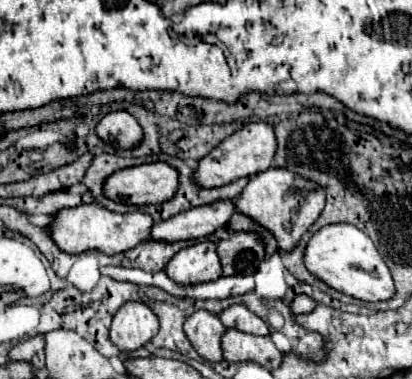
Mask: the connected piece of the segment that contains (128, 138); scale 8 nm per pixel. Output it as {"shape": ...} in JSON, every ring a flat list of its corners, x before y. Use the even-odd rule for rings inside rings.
{"shape":[[113,111,113,113,105,115,97,123,95,133,99,135,99,139,103,139,105,143,119,147,119,149,133,149,135,145,139,145,141,137,143,137,141,125,127,111]]}

